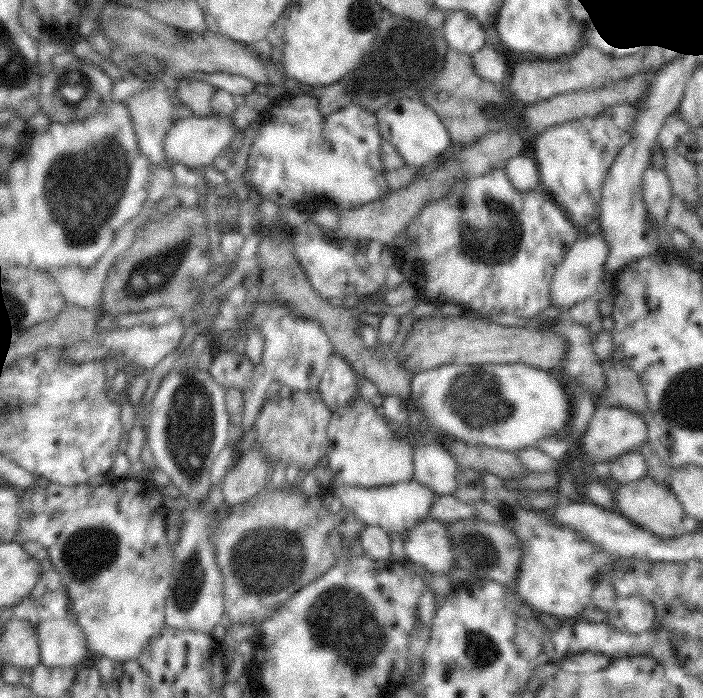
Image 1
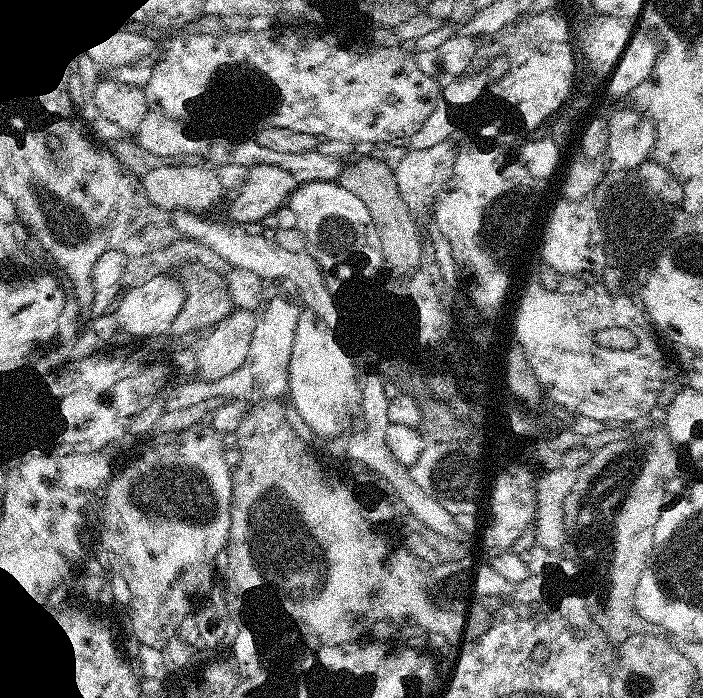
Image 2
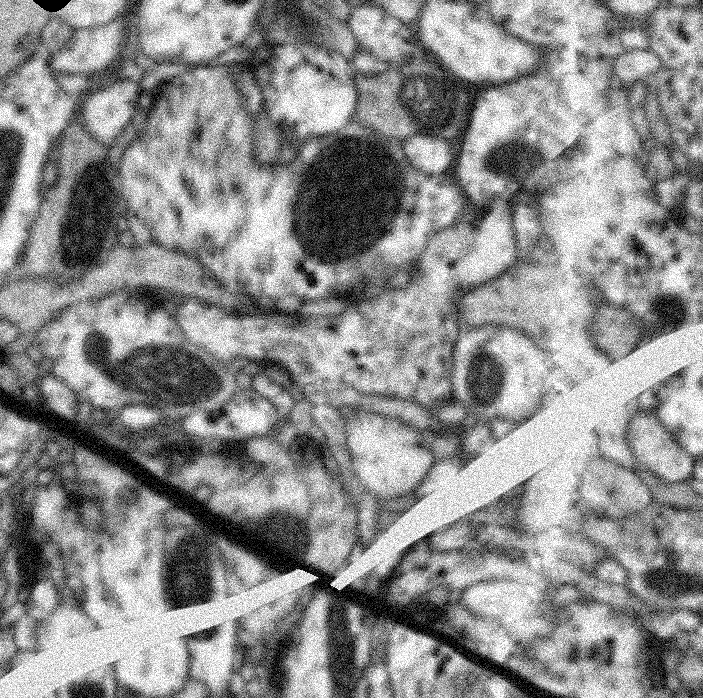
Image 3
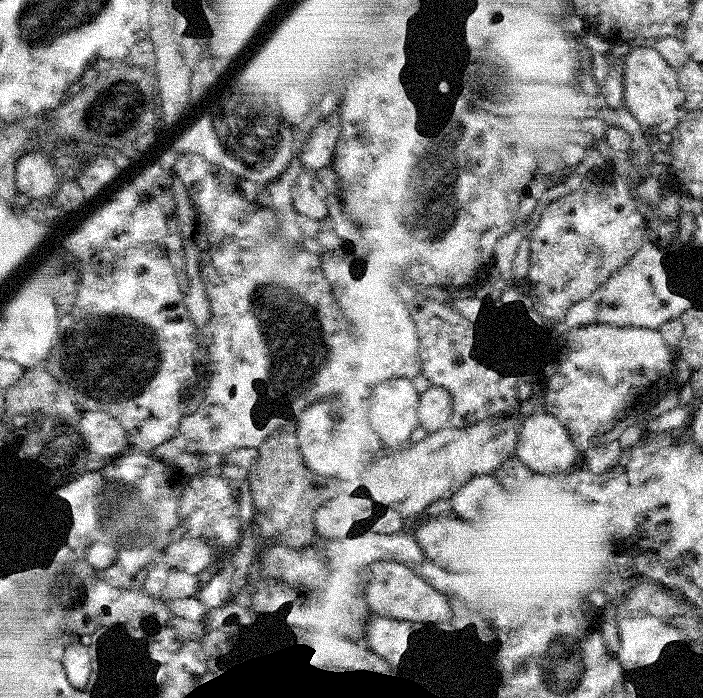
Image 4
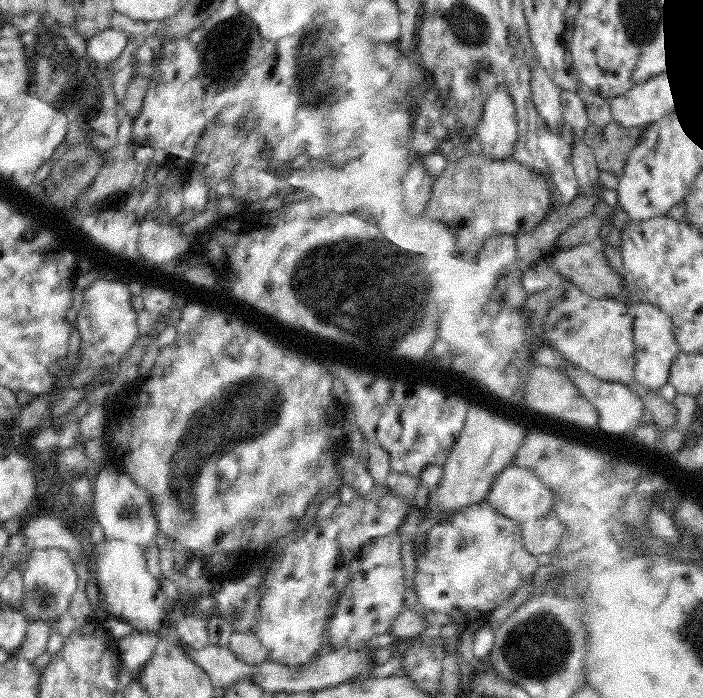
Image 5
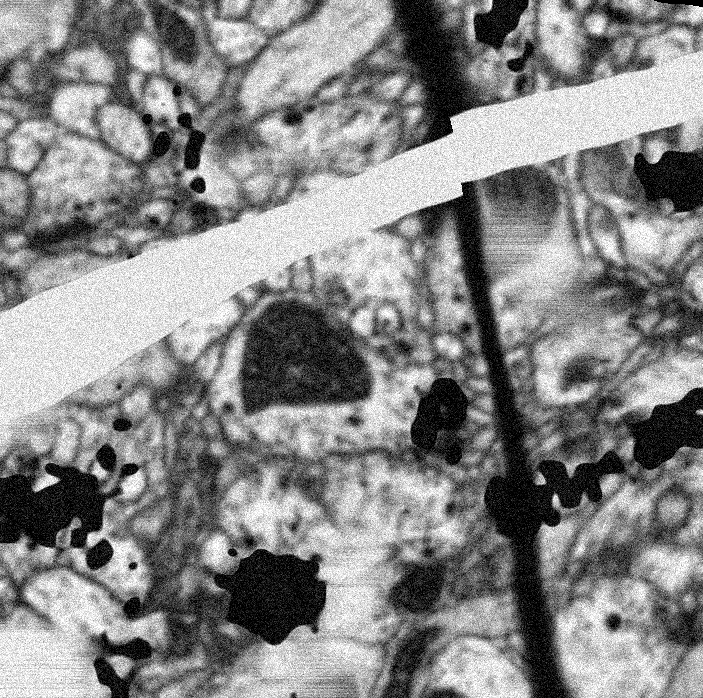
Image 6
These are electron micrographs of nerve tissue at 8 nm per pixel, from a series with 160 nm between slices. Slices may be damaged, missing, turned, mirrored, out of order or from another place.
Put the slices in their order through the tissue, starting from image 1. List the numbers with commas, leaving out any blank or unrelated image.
1, 2, 3, 4, 5, 6

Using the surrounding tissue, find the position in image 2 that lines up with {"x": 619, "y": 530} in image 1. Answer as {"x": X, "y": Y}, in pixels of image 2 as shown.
{"x": 188, "y": 217}

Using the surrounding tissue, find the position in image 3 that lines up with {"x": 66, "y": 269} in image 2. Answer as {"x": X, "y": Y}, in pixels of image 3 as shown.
{"x": 630, "y": 608}

